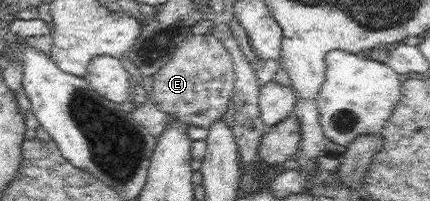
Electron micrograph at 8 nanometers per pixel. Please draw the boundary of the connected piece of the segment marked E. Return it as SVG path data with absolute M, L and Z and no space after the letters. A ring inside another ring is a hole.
M213 34L191 35L176 46L171 60L153 75L153 98L157 109L184 120L189 125L209 128L215 120L223 118L234 94L236 74L234 62Z

